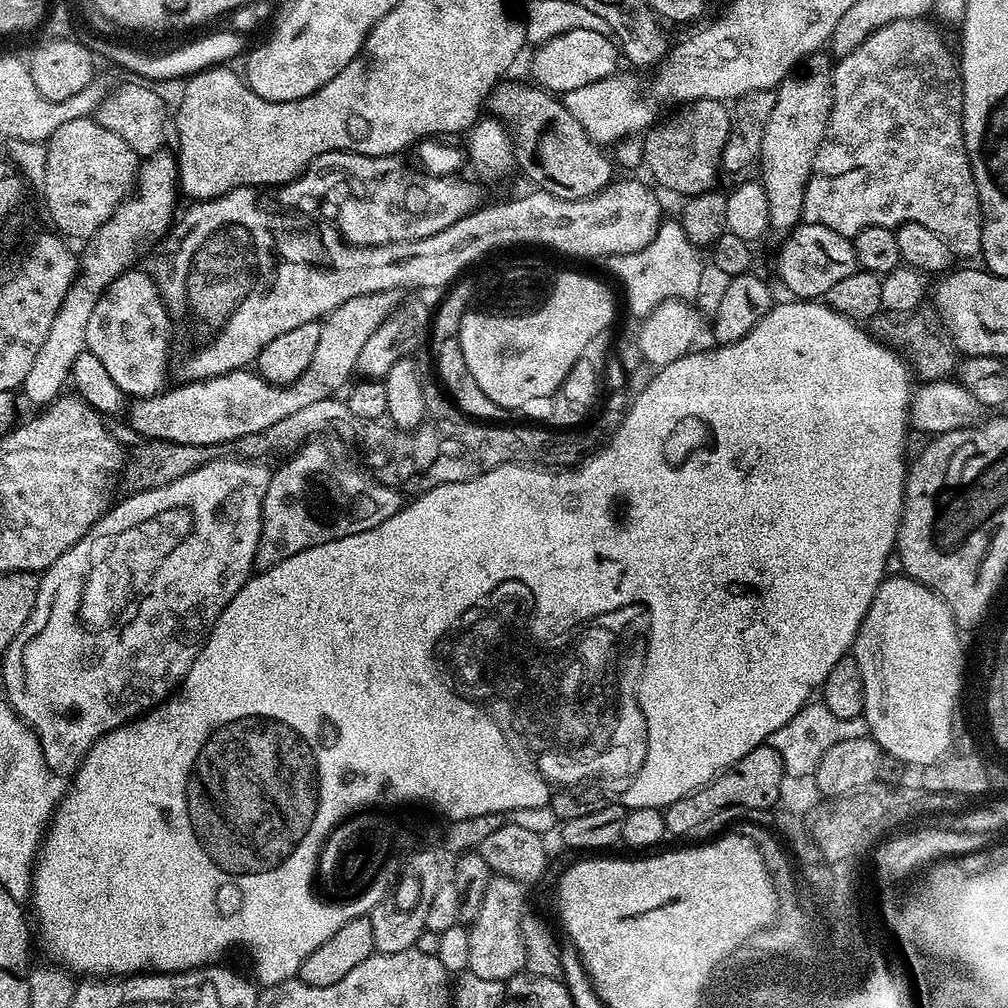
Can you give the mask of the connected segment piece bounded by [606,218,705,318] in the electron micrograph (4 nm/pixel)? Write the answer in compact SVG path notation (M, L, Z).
M665 219L658 234L642 250L634 254L607 257L606 264L624 287L624 296L628 299L628 308L636 318L648 316L662 302L667 300L691 301L698 294L698 282L701 281L705 265L700 260L697 245L691 244L679 219Z

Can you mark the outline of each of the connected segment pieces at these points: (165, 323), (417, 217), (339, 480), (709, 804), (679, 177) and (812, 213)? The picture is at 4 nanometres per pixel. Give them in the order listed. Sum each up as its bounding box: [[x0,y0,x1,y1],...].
[[84,270,174,398],[275,152,482,248],[257,434,405,570],[663,746,785,842],[643,99,732,198],[803,19,984,257]]

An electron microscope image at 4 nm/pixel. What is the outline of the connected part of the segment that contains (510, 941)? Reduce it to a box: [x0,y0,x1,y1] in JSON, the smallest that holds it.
[468,875,526,983]

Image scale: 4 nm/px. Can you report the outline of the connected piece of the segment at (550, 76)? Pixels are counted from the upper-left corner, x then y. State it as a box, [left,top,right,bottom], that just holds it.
[531,30,618,94]

